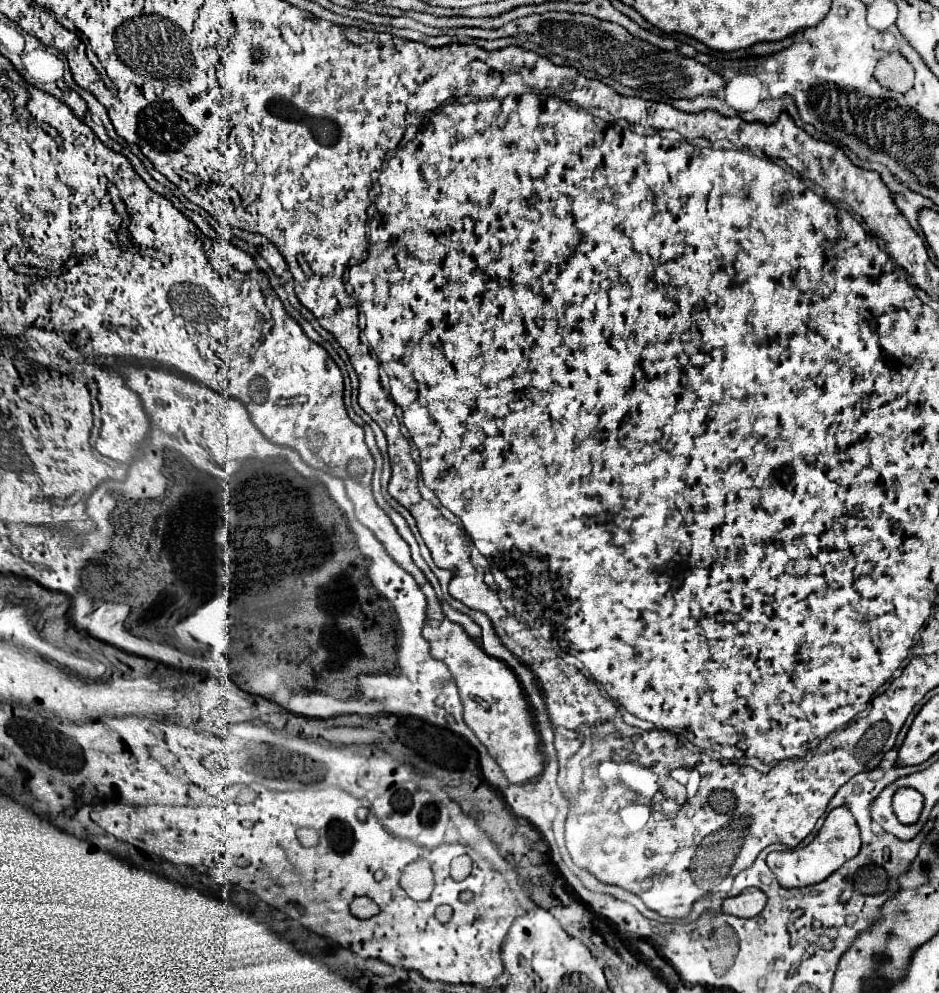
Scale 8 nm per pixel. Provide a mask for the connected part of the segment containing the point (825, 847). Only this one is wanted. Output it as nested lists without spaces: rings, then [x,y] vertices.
[[[837,807],[833,809],[823,827],[817,831],[815,839],[803,847],[803,849],[791,849],[791,851],[781,851],[781,853],[769,853],[767,855],[767,865],[775,873],[777,881],[783,883],[783,887],[805,887],[823,881],[827,875],[831,875],[835,869],[839,869],[847,859],[855,857],[859,853],[861,839],[859,839],[859,829],[853,823],[853,817],[847,807]]]

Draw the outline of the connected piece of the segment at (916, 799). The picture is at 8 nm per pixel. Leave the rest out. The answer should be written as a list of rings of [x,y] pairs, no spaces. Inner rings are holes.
[[[909,787],[897,789],[891,803],[893,803],[893,813],[905,825],[915,823],[919,819],[921,809],[923,809],[923,797],[921,797],[921,793],[917,793],[917,791],[909,789]]]

